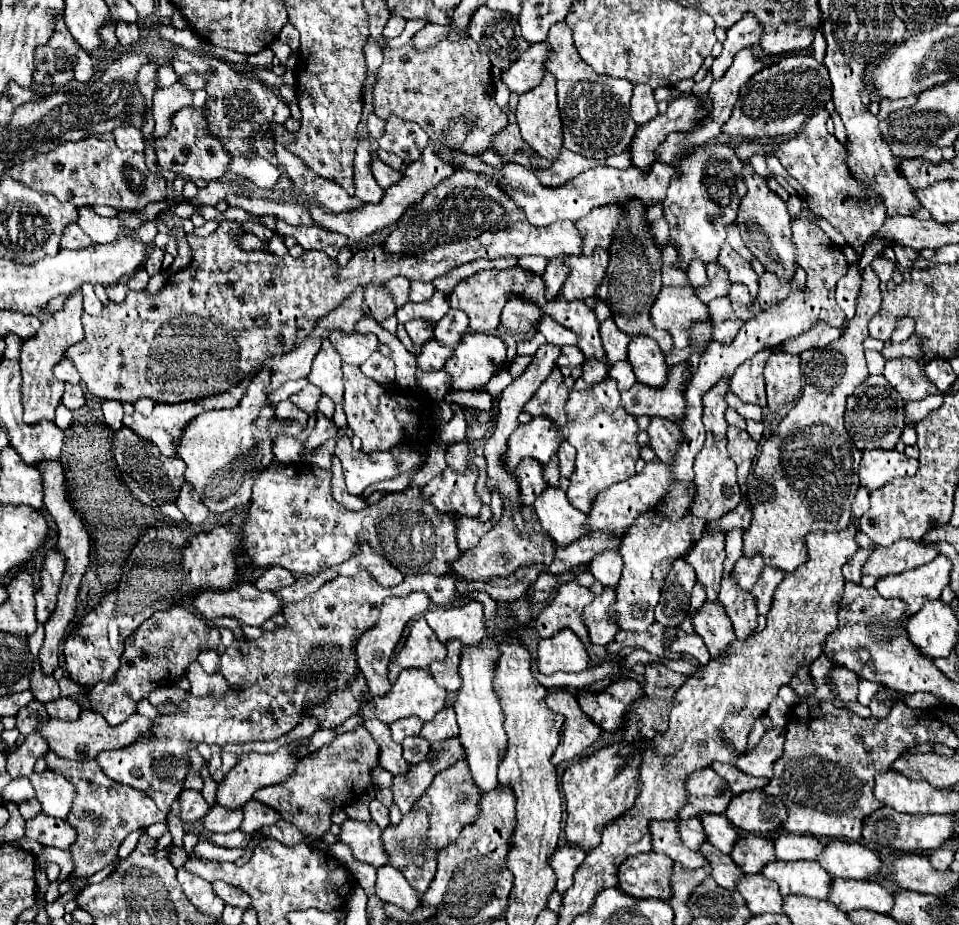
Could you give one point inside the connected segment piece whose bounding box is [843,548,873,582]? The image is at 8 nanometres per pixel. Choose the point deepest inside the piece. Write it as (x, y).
(852, 570)

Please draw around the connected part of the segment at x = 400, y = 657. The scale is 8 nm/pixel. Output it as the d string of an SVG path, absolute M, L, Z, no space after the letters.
M419 618L407 636L403 650L395 656L401 670L405 668L429 668L431 662L445 658L445 646L435 638L435 632L427 626L425 618Z

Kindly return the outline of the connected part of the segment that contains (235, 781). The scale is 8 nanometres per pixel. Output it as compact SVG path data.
M297 740L297 742L291 742L283 748L279 748L277 752L273 754L257 754L257 752L247 752L247 754L241 754L239 758L239 764L229 770L225 774L225 778L217 784L217 804L223 806L223 808L229 808L229 810L235 810L235 806L243 806L245 802L251 800L253 792L263 788L263 786L269 786L269 784L277 784L277 782L283 782L295 768L295 764L299 762L299 758L293 754L293 746L295 744L307 744L309 740Z

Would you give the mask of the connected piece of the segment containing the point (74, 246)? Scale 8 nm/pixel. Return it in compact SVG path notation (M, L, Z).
M71 224L65 230L65 236L63 236L60 246L62 249L81 250L83 246L91 246L91 238L77 224Z

